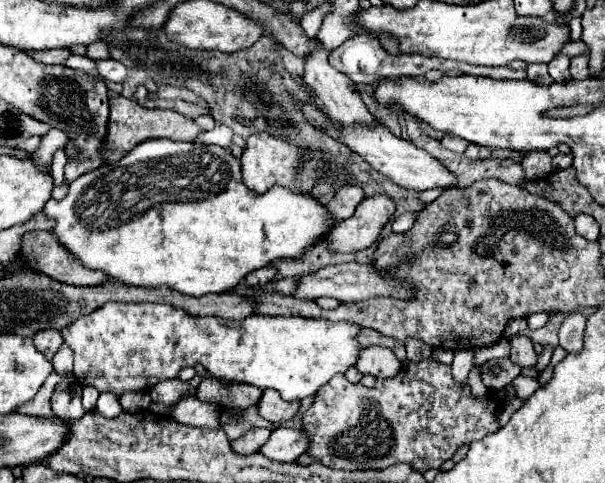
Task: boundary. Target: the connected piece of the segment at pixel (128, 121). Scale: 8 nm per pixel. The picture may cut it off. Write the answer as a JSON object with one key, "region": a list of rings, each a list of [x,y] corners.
{"region":[[[121,95],[111,99],[111,117],[109,117],[109,135],[103,149],[105,161],[113,163],[123,159],[135,145],[153,139],[153,137],[165,137],[165,139],[177,139],[177,141],[195,141],[201,129],[193,119],[183,117],[181,113],[169,111],[169,109],[145,109],[137,101],[125,99]]]}

